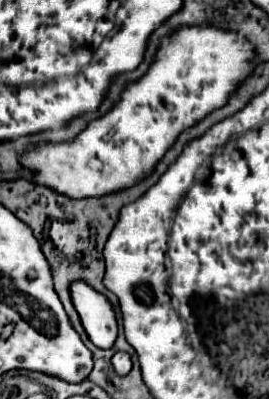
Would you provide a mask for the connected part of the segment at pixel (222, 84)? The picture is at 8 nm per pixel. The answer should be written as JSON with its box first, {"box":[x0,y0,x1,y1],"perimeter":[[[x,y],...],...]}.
{"box":[21,27,253,199],"perimeter":[[[187,27],[173,39],[163,41],[165,55],[149,67],[149,71],[131,87],[123,91],[121,101],[105,113],[101,119],[89,123],[89,127],[77,135],[71,143],[61,145],[35,145],[27,147],[21,155],[21,163],[27,171],[33,173],[33,181],[47,185],[63,195],[81,199],[81,197],[101,197],[137,183],[143,175],[151,173],[155,163],[163,157],[163,153],[175,143],[177,135],[187,127],[195,125],[207,113],[227,103],[229,93],[243,81],[249,73],[249,61],[253,59],[251,45],[241,39],[237,33],[221,31],[215,27]]]}

